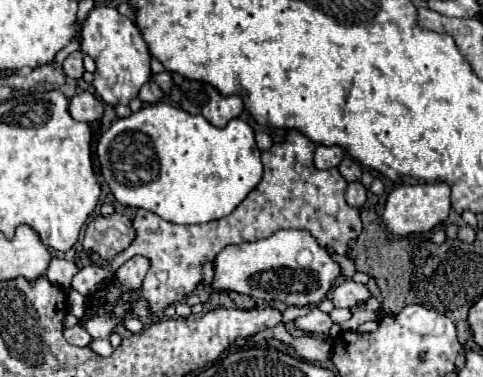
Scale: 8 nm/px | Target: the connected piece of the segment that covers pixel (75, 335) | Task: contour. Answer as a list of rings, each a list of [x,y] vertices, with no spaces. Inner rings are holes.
[[[79,325],[67,329],[67,331],[65,331],[65,339],[67,339],[71,345],[77,345],[77,347],[89,347],[89,345],[91,345],[91,335],[89,335],[83,327],[79,327]]]

